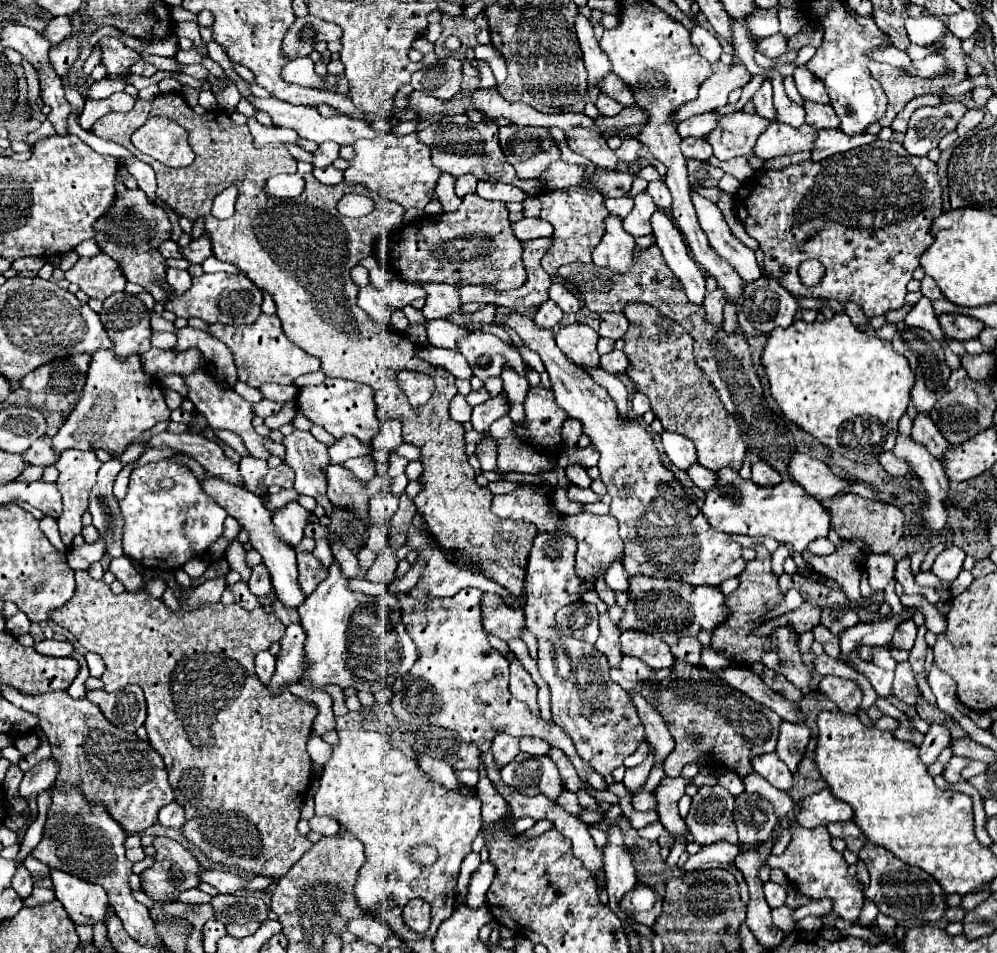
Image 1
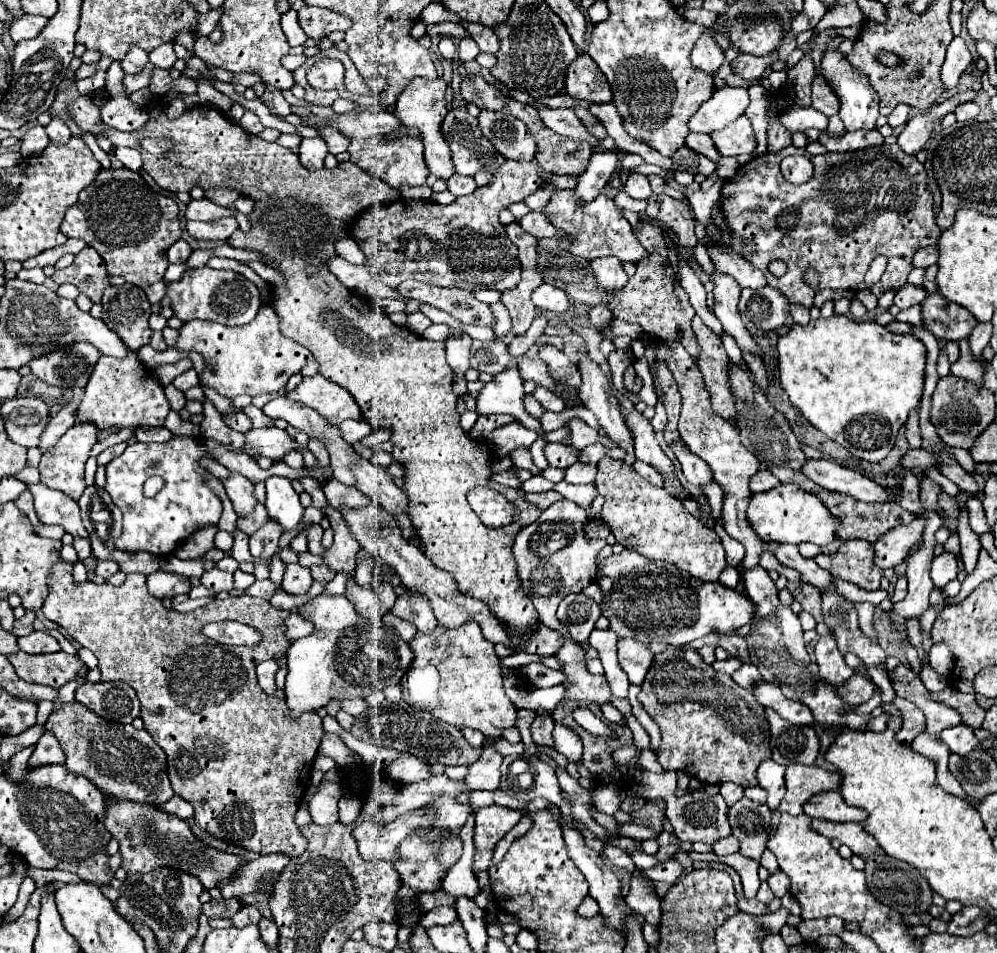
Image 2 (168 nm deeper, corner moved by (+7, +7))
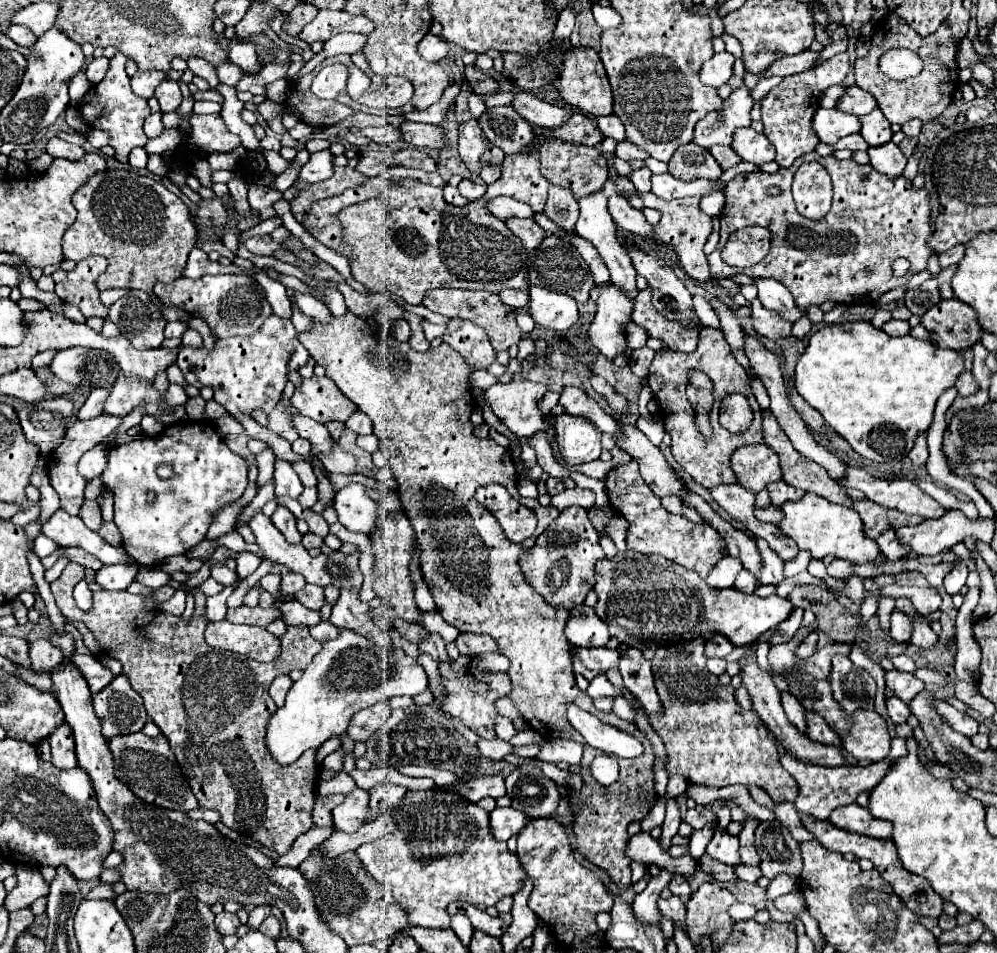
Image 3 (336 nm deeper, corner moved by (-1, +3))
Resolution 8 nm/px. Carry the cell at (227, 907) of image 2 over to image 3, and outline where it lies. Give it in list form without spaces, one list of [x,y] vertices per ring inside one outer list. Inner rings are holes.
[[[220,913],[216,915],[216,927],[220,931],[220,935],[234,935],[236,929],[240,927],[240,919],[234,913]]]

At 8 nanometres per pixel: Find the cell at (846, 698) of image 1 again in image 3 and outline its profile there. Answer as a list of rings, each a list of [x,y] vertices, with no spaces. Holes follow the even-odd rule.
[[[888,697],[886,699],[886,709],[888,709],[888,715],[894,723],[904,723],[910,715],[910,709],[908,705],[904,705],[898,697]]]

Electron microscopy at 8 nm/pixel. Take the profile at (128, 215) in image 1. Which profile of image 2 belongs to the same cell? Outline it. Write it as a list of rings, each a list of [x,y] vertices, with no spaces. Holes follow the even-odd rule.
[[[126,167],[102,169],[94,183],[80,191],[78,203],[66,209],[60,231],[66,237],[86,241],[100,253],[110,275],[124,277],[144,289],[152,303],[158,303],[166,295],[166,283],[162,281],[168,267],[166,251],[182,237],[178,213],[176,201],[154,193],[140,173]]]

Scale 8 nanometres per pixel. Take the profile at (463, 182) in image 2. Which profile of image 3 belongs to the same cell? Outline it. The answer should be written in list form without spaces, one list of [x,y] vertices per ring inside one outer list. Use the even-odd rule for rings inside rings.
[[[462,179],[460,185],[458,185],[462,197],[466,197],[468,201],[474,201],[474,199],[480,199],[484,193],[486,193],[486,185],[482,183],[474,183],[472,179]]]

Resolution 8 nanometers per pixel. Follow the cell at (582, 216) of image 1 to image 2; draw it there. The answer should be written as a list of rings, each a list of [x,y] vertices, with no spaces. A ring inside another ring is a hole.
[[[566,189],[566,191],[558,191],[548,207],[546,207],[546,217],[550,219],[550,223],[554,227],[566,229],[572,237],[574,237],[574,245],[570,245],[570,241],[554,241],[554,239],[542,239],[538,249],[540,251],[570,251],[578,257],[584,257],[588,261],[598,259],[598,257],[606,257],[606,255],[614,255],[618,257],[622,263],[640,263],[646,257],[646,249],[640,245],[640,241],[636,239],[628,219],[622,215],[622,211],[614,205],[612,199],[600,195],[598,199],[594,199],[590,205],[578,205],[578,199],[574,197],[574,189]]]

